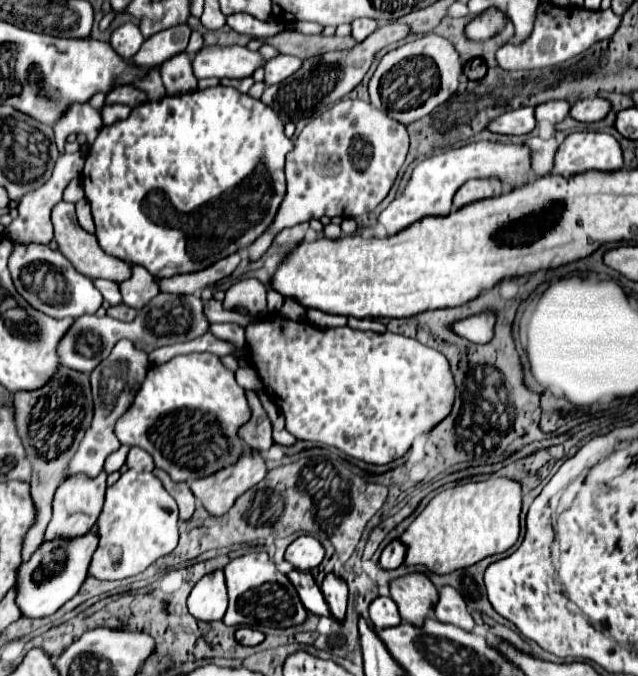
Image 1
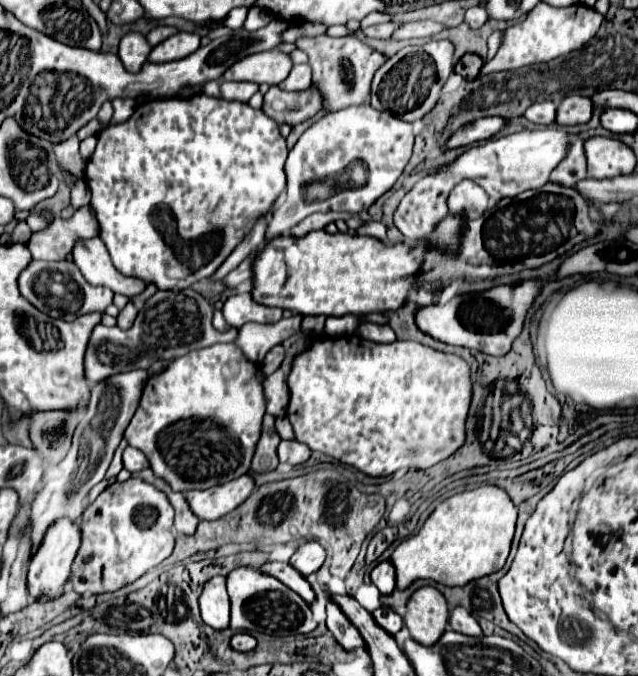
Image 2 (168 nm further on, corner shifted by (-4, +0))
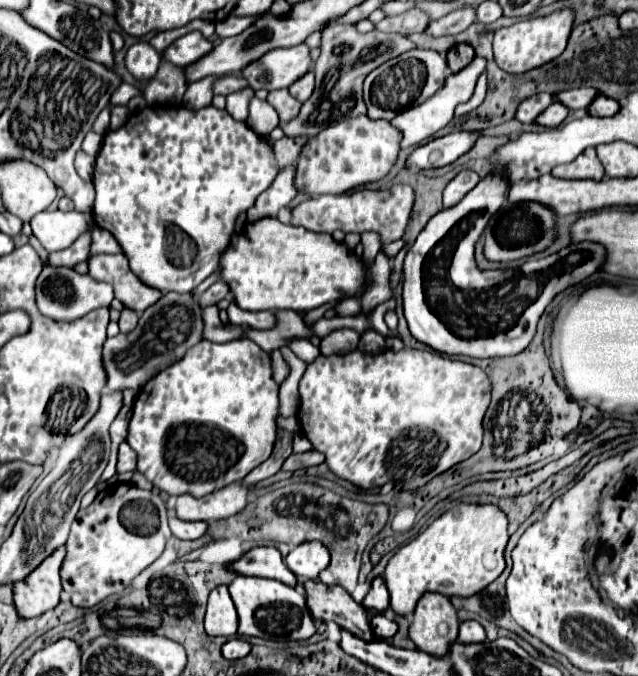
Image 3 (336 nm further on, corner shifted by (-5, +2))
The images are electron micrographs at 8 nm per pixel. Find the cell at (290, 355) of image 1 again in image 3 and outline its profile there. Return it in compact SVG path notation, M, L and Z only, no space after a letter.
M402 348L398 352L392 352L392 350L384 350L380 354L366 354L362 350L350 350L346 354L332 354L332 356L318 356L314 362L306 364L306 372L300 380L300 408L298 408L298 420L300 420L300 428L302 428L302 434L312 442L314 450L322 452L326 456L326 464L328 468L344 478L344 480L350 480L352 484L368 490L368 488L376 488L376 486L384 486L388 480L402 480L410 474L410 480L416 482L416 488L428 484L434 476L442 474L444 470L452 468L454 464L470 458L474 452L480 450L482 446L482 418L484 418L484 412L488 408L488 402L490 402L490 380L488 376L484 374L484 370L480 370L478 366L474 364L468 364L468 362L462 362L462 360L454 360L450 356L444 356L440 352L434 352L434 350L418 350L418 348Z

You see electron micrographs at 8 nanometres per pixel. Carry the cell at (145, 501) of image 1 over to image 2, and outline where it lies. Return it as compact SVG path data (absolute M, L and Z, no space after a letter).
M141 478L115 482L103 490L79 518L81 548L69 576L73 590L81 596L115 592L161 564L175 546L173 514L167 496Z

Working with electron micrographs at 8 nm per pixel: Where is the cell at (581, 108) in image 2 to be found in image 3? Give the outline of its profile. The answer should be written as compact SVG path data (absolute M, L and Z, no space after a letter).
M556 100L536 118L536 122L542 126L548 126L548 128L554 128L554 126L560 126L566 116L568 116L568 108L564 108L564 104L560 104Z

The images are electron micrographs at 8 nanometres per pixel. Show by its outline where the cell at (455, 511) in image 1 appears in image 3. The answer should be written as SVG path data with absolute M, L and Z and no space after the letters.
M456 504L388 560L384 582L390 592L390 608L396 614L408 614L424 592L440 592L444 596L480 592L502 574L508 538L508 518L502 508L494 504Z

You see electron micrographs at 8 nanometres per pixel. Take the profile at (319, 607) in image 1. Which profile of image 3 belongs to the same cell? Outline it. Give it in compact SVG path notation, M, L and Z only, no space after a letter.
M252 548L240 560L232 562L230 568L244 576L260 576L260 578L274 578L288 586L296 586L296 576L284 564L280 552L276 548Z

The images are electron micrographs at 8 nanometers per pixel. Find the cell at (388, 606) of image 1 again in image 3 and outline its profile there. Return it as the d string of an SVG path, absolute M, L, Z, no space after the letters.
M376 614L376 616L370 620L370 624L372 624L374 634L376 634L378 638L384 638L384 640L390 640L390 638L398 632L398 624L396 624L394 620L386 618L386 614Z

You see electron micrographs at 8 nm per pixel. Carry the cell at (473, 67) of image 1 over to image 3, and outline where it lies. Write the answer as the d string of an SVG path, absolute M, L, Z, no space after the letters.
M458 44L452 48L452 52L448 52L448 68L456 74L462 68L466 68L472 60L474 60L474 50L468 44Z

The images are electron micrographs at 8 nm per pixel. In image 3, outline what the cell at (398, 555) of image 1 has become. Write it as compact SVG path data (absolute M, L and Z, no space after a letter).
M376 576L372 580L372 588L366 594L366 598L364 598L362 604L364 604L364 608L376 608L378 612L384 612L388 608L390 596L388 596L388 590L386 590L386 584L384 584L382 576Z

